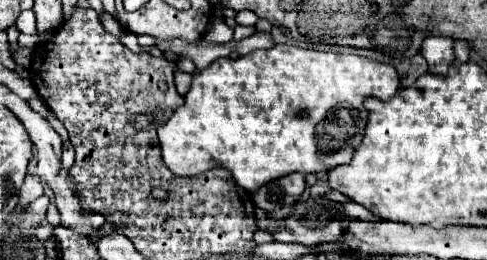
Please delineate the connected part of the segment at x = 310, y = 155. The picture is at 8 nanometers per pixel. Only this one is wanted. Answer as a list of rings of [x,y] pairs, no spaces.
[[[277,44],[269,50],[239,56],[237,60],[217,58],[209,68],[195,72],[185,104],[157,130],[163,162],[177,176],[197,176],[213,168],[225,168],[249,192],[285,174],[327,172],[335,166],[349,164],[355,148],[361,144],[367,124],[363,100],[367,96],[389,100],[397,88],[399,76],[393,66],[355,54],[315,52]]]

